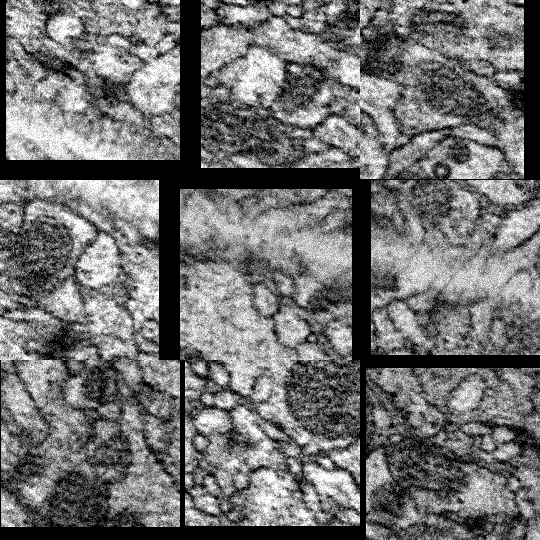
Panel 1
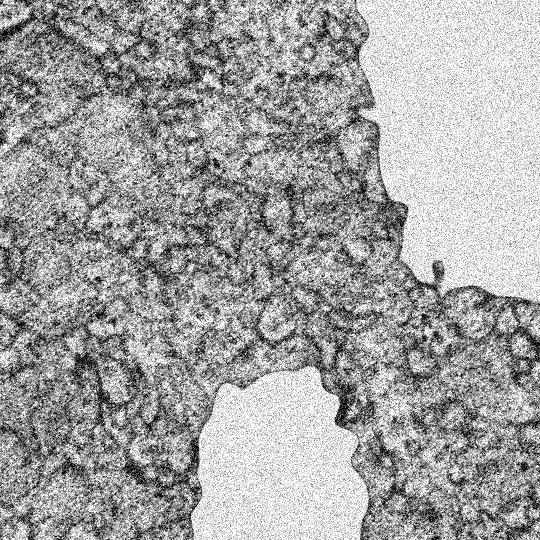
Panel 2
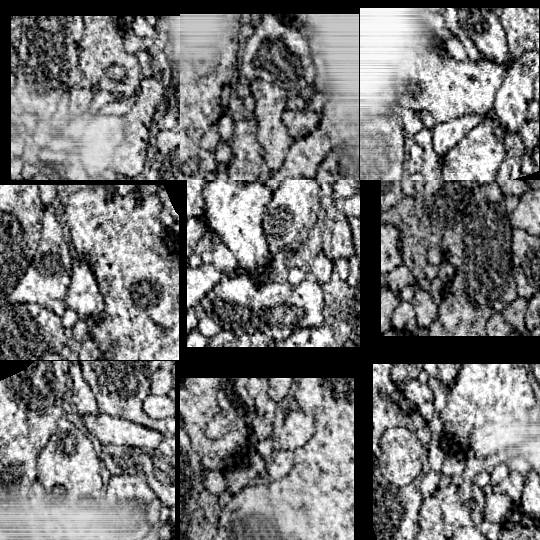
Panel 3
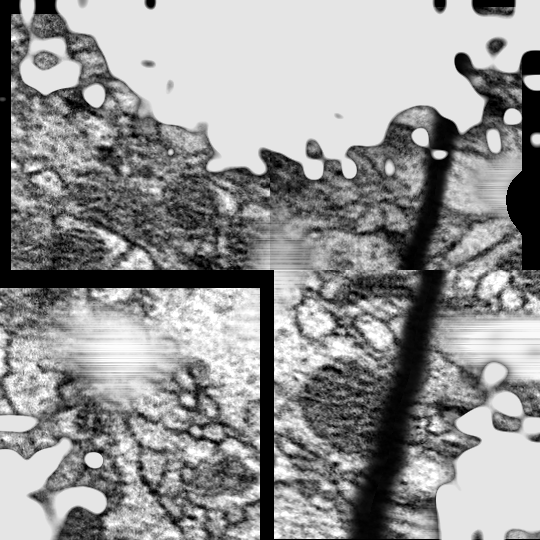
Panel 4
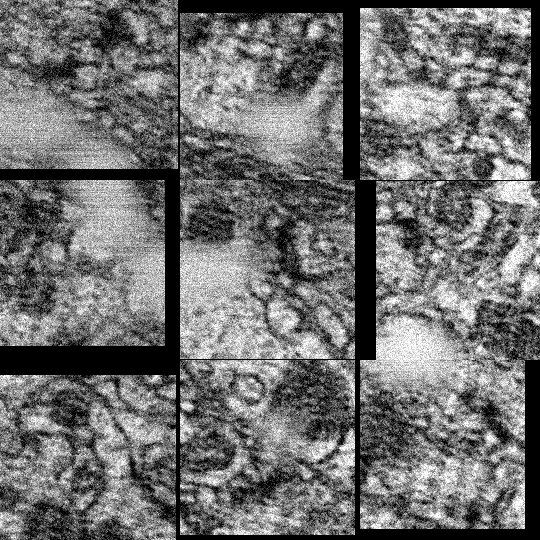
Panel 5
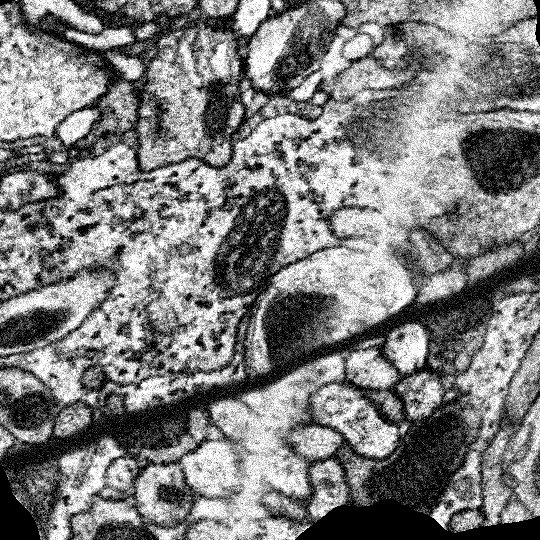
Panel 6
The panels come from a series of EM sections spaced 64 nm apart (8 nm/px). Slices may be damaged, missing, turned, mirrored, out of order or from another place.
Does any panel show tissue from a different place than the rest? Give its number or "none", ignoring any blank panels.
6

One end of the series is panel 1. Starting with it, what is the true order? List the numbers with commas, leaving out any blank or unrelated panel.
1, 4, 3, 5, 2

